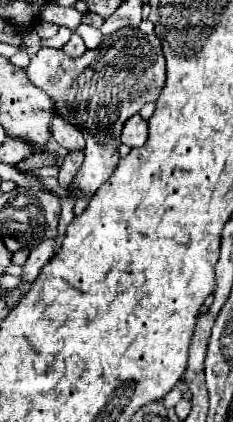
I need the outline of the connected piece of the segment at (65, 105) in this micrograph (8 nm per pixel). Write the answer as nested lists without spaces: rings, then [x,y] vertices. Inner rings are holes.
[[[140,28],[118,30],[104,36],[102,44],[94,50],[86,50],[80,58],[70,58],[64,50],[42,46],[36,56],[30,58],[26,74],[30,82],[42,88],[60,108],[60,114],[74,122],[84,134],[86,154],[82,170],[74,176],[72,184],[66,188],[66,198],[78,202],[94,196],[94,192],[110,178],[116,170],[120,154],[120,134],[124,122],[138,114],[146,102],[156,102],[166,70],[164,70],[162,44],[156,34],[144,34]]]

